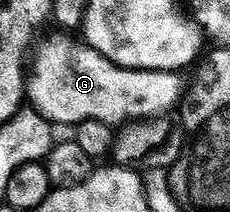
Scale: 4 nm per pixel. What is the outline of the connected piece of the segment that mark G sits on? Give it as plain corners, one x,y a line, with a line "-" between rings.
55,32
37,47
36,54
32,59
30,57
30,64
26,69
27,104
41,113
49,123
72,127
86,119
98,119
102,123
116,127
129,120
167,114
168,108
172,104
173,108
181,98
182,81
180,85
179,72
166,69
127,69
106,59
83,40
77,39
76,42
72,42
67,32

